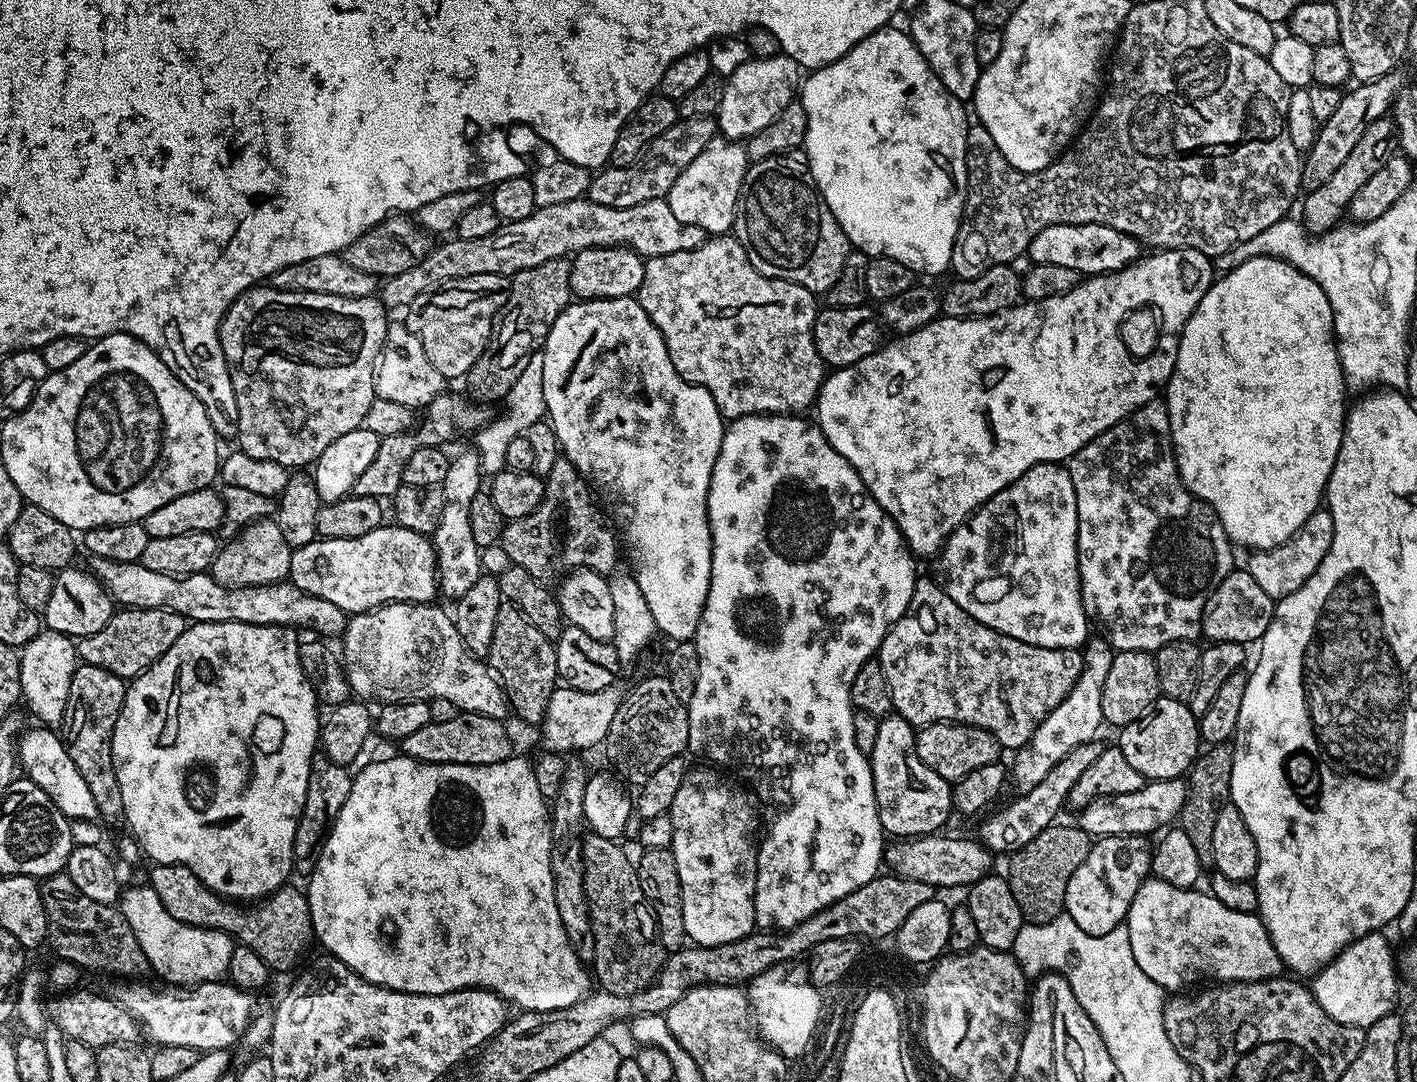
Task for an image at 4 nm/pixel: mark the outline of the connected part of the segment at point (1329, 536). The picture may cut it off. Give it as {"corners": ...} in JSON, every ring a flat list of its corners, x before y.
{"corners":[[1321,506,1314,514,1310,514,1310,518,1306,518,1304,525,1289,540,1282,542,1282,546,1249,551,1246,570,1274,602,1279,602,1294,594,1294,590,1302,587,1316,573,1318,566,1322,566,1322,558,1326,558,1330,542,1334,542,1334,518,1328,513,1327,507]]}

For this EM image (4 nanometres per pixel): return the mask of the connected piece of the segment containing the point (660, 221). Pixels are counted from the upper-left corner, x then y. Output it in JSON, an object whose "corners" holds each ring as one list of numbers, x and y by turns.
{"corners":[[581,198,574,202,558,202,558,206,546,206,537,208,530,214,530,218,522,218,522,222,513,224,501,223,499,228,484,238,462,240,459,238,448,238,445,244,440,244,429,251,418,266,406,270,397,276,387,277,379,285,378,299,385,308,395,310,403,309,414,298,423,292,431,292,439,288,441,284,447,284,449,280,458,278,470,278,474,274,498,274,499,276,513,277,517,272,526,270,530,266,542,266,542,262,565,259,569,254,575,254,587,248,605,248,621,244,623,248,632,248,642,257,665,256,676,253,679,249,696,249,703,244,706,234,701,227,681,224,674,212,670,210,667,199,651,200,650,202,638,202,638,206,626,206,615,208,614,206,598,206,593,200]]}

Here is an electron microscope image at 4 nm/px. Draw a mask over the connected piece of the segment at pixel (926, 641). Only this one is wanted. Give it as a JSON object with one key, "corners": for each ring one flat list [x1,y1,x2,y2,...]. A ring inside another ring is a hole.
{"corners":[[929,578,929,580,917,579,914,594,910,598,906,610,892,624,888,633,884,636,883,642,880,643,878,659,882,666,882,674,886,674,886,686,890,686,890,698,892,699,895,715,901,716,902,719,910,722,913,726,953,721,957,724,986,728,1000,743,1001,749,1004,750,1008,750,1008,748,1019,750,1027,745,1028,739,1032,737,1034,730,1038,730,1038,726,1046,718,1046,714,1050,714,1054,710,1054,706,1058,706,1058,702,1062,702,1062,698,1066,698,1066,694,1070,694,1070,690,1078,682,1078,674,1084,665,1083,651,1075,648,1043,648,1042,646,1034,646,1021,640,1015,640,1009,636,1000,635,990,626,986,626,970,614,966,614,966,610,962,610,962,606,958,606,958,602,954,602,954,598,950,598,950,594,946,594,943,587,932,578]]}

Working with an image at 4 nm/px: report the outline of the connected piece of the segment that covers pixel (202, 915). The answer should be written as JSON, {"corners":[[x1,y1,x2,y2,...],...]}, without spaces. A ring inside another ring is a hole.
{"corners":[[156,864,152,866,148,886,154,890,162,902,163,909,175,921,182,922,184,925,192,925,195,928,218,929,236,937,245,947,253,949,259,958,266,962,269,971,288,972,303,956,310,942,313,941,313,920,310,918,310,908,307,895,300,889,292,888,293,885,287,884,276,892,272,892,262,900,248,914,242,916,239,905,226,901,216,892,209,890,207,886,184,864]]}

